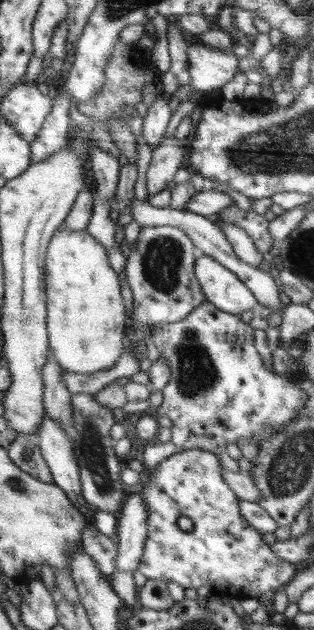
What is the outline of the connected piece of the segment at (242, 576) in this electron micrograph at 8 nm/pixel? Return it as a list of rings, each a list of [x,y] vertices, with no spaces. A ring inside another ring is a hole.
[[[194,449],[180,452],[167,458],[164,462],[161,462],[155,470],[150,472],[149,480],[144,479],[143,490],[140,492],[142,495],[143,505],[147,510],[147,539],[145,539],[145,545],[143,545],[143,554],[141,561],[139,562],[139,567],[136,569],[140,574],[143,574],[147,579],[163,579],[167,582],[175,582],[184,586],[185,588],[201,588],[201,586],[209,586],[211,590],[222,596],[236,597],[237,600],[245,600],[245,598],[257,598],[259,604],[263,608],[273,608],[273,598],[275,592],[280,588],[284,588],[289,581],[292,581],[295,575],[295,566],[293,563],[289,563],[280,560],[277,556],[274,556],[271,546],[264,542],[262,539],[262,533],[255,528],[251,528],[248,522],[245,522],[245,518],[241,518],[241,513],[239,513],[238,508],[238,498],[231,491],[231,488],[227,486],[225,480],[222,478],[222,466],[216,456],[205,450]],[[179,518],[189,518],[193,528],[191,530],[181,530],[177,525]]]

